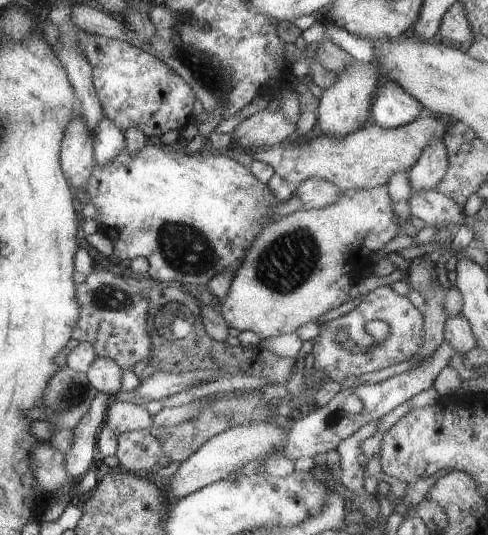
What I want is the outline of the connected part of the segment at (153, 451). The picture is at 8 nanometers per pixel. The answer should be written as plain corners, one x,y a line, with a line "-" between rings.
149,430
126,431
117,435
117,438
115,455
128,472
151,474
165,454
162,443

